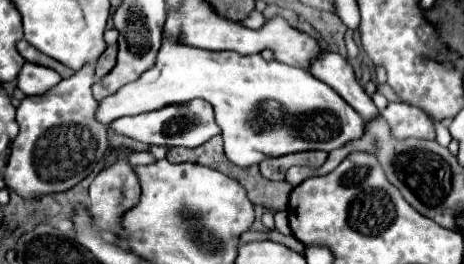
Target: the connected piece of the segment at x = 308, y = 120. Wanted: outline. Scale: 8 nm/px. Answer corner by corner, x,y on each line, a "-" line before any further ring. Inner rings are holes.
163,39
157,61
137,81
99,101
95,119
103,125
125,117
155,111
167,105
205,99
215,109
215,121
223,131
225,155
239,167
261,163
265,157
281,157
299,151
333,151
361,139
365,121
329,85
309,71
279,61
263,61
261,55
239,55
233,51
201,51
-
263,107
263,125
259,113

